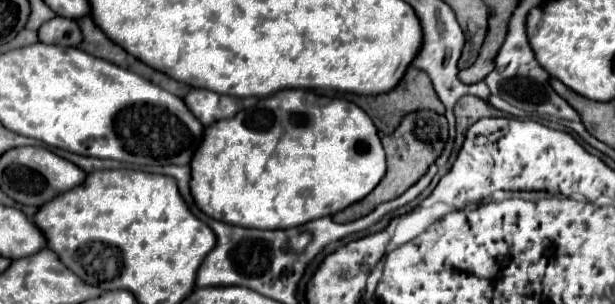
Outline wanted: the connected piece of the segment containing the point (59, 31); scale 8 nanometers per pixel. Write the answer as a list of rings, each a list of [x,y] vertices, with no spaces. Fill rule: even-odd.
[[[55,16],[39,28],[39,40],[45,44],[51,42],[59,46],[77,46],[81,42],[81,30],[75,20]]]

